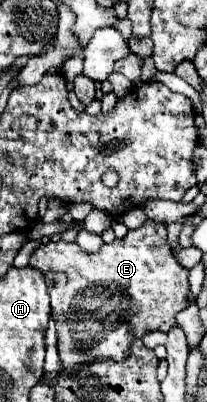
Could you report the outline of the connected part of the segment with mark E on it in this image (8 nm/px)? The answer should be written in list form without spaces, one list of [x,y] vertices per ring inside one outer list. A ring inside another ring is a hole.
[[[147,220],[141,228],[129,230],[123,240],[113,240],[111,244],[101,246],[97,252],[87,252],[75,242],[49,242],[31,254],[29,266],[41,270],[49,286],[51,316],[57,330],[57,350],[63,370],[71,376],[79,374],[89,362],[125,360],[131,354],[129,346],[135,336],[141,340],[153,330],[169,332],[173,326],[177,326],[177,312],[185,310],[189,300],[189,274],[177,264],[173,252],[169,250],[167,222]]]

